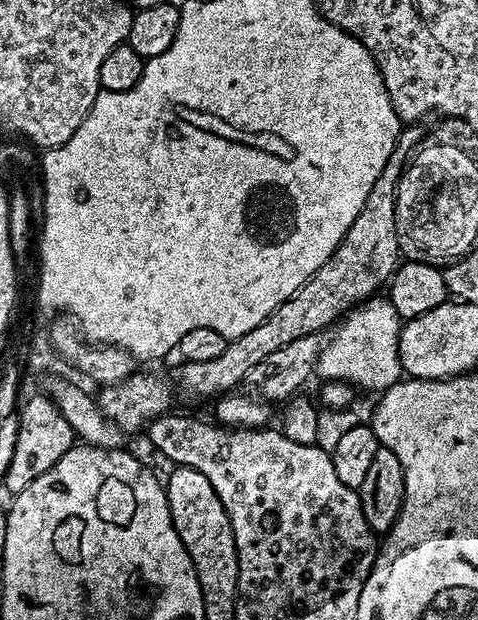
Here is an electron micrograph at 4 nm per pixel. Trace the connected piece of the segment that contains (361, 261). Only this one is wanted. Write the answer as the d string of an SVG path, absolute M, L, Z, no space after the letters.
M407 125L400 130L399 137L395 140L393 153L389 157L385 169L381 169L381 177L377 177L377 181L373 181L373 189L369 189L369 197L365 197L365 205L361 209L361 213L357 213L353 225L349 225L345 237L339 242L337 249L329 257L329 261L325 261L325 265L321 265L317 269L317 273L313 273L309 282L301 290L296 291L292 299L286 299L281 305L277 305L277 309L273 309L273 313L269 313L269 317L265 317L265 321L261 321L261 325L257 325L257 329L249 329L249 333L241 333L239 339L228 341L225 350L219 356L213 357L209 361L180 362L179 368L175 371L175 387L167 375L139 375L140 373L132 373L121 381L106 384L100 390L103 392L97 395L97 404L101 414L112 423L116 423L125 433L139 430L142 432L160 415L168 414L172 410L171 402L175 399L175 391L183 399L218 400L228 393L234 392L238 388L235 386L238 383L240 386L246 380L248 373L257 369L257 365L261 365L261 361L265 361L265 357L270 357L276 349L285 349L285 345L289 345L289 341L297 341L297 337L309 337L326 332L325 329L330 323L335 322L334 324L336 324L352 309L359 307L364 301L374 296L380 290L378 287L382 283L384 286L394 275L395 268L401 262L394 215L395 198L404 168L407 167L416 148L424 142L421 128L422 126L419 125Z

